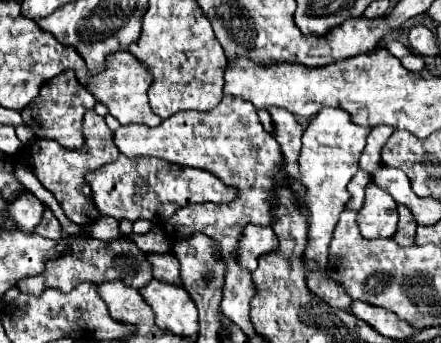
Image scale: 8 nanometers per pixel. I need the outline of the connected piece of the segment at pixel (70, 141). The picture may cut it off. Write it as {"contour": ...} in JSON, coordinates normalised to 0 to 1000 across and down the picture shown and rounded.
{"contour":[[[166,230],[134,245],[127,277],[111,277],[116,259],[120,259],[120,248],[102,248],[93,277],[75,300],[66,300],[66,312],[57,312],[48,324],[48,341],[52,341],[57,364],[66,364],[84,399],[129,405],[129,417],[138,417],[147,434],[179,434],[188,423],[188,394],[184,394],[188,335],[197,318],[215,312],[220,289],[193,251],[181,248],[179,239],[172,242],[172,233]]]}

